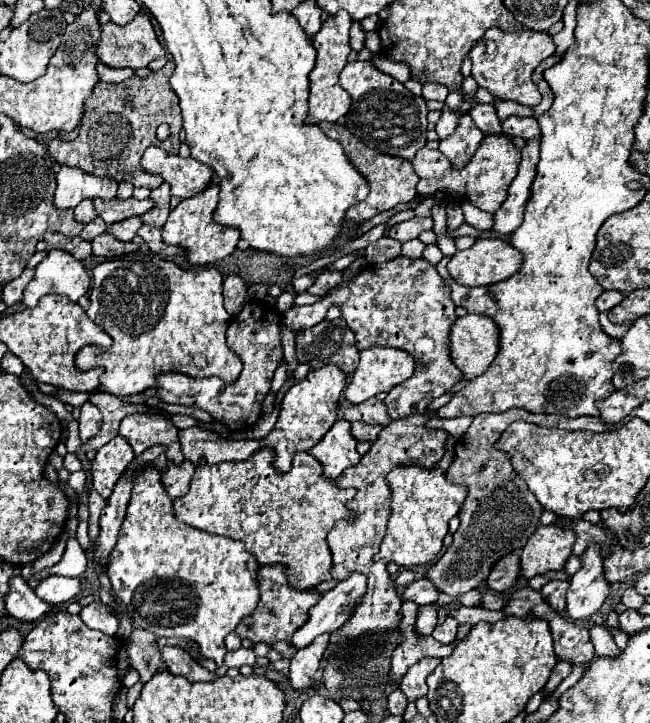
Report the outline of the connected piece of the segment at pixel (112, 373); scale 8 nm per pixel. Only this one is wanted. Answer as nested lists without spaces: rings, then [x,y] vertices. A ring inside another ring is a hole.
[[[140,255],[138,259],[114,259],[114,261],[104,261],[100,265],[94,267],[92,271],[94,279],[92,279],[92,289],[90,289],[90,309],[86,311],[88,317],[96,323],[96,325],[102,325],[102,329],[112,337],[114,345],[110,347],[110,351],[102,351],[100,347],[94,347],[94,345],[88,345],[84,349],[78,351],[76,355],[76,367],[78,371],[88,371],[92,367],[104,367],[104,375],[100,377],[100,391],[104,393],[110,393],[110,395],[116,395],[116,397],[130,397],[130,395],[136,395],[136,393],[142,393],[150,387],[156,387],[156,377],[162,375],[162,373],[170,373],[170,371],[176,371],[176,373],[184,373],[188,377],[220,377],[222,381],[226,383],[234,383],[234,379],[238,379],[240,371],[242,371],[242,361],[238,359],[238,355],[234,351],[228,349],[226,345],[226,329],[230,325],[230,315],[226,313],[224,309],[224,303],[222,303],[222,275],[216,271],[216,269],[204,269],[204,267],[198,267],[198,269],[180,269],[178,265],[174,265],[172,261],[164,261],[160,259],[158,255]]]

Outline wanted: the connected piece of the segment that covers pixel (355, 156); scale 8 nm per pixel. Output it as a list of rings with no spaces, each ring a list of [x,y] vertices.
[[[318,123],[318,127],[320,127],[322,131],[326,131],[326,133],[328,133],[328,131],[330,131],[330,133],[334,131],[334,133],[338,135],[338,141],[340,141],[340,145],[342,145],[342,149],[344,149],[344,155],[350,159],[350,163],[356,167],[356,171],[362,173],[362,177],[364,177],[364,179],[368,181],[368,185],[370,185],[368,197],[366,197],[362,203],[350,207],[350,211],[346,211],[346,223],[362,223],[362,221],[372,219],[374,215],[378,215],[378,213],[382,213],[382,211],[394,209],[396,205],[406,203],[406,201],[410,201],[410,199],[416,197],[418,175],[414,173],[410,161],[398,159],[398,157],[390,157],[390,155],[382,155],[382,153],[374,151],[374,149],[368,149],[364,143],[354,141],[348,129],[342,129],[342,127],[334,125],[334,123]]]

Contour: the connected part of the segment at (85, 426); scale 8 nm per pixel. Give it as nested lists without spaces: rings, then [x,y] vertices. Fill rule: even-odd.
[[[84,403],[80,407],[80,421],[78,423],[80,423],[80,441],[86,443],[88,439],[92,439],[100,431],[102,413],[92,403]]]

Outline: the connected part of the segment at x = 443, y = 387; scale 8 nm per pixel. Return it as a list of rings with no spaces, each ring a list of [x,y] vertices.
[[[400,255],[384,263],[366,265],[352,281],[332,289],[314,305],[292,307],[282,313],[282,323],[294,333],[306,331],[318,325],[332,305],[340,307],[342,317],[354,331],[356,347],[360,351],[372,345],[382,345],[404,349],[416,359],[414,375],[396,385],[384,399],[394,421],[410,417],[414,413],[424,413],[432,399],[444,395],[460,381],[462,373],[456,369],[448,353],[448,333],[452,323],[456,321],[456,305],[450,299],[450,289],[444,285],[436,267],[426,259],[408,259]]]

